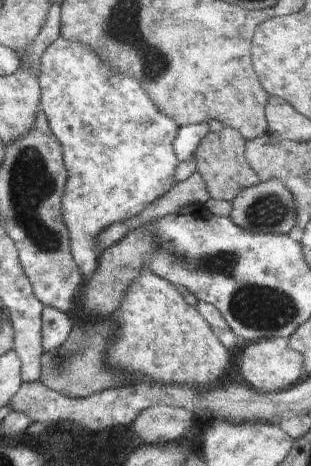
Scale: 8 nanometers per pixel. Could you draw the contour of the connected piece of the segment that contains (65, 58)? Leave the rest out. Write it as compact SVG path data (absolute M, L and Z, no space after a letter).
M62 36L44 50L37 82L41 94L40 109L62 148L66 168L60 214L68 230L71 256L79 272L89 278L94 274L103 252L98 246L98 234L116 222L140 214L146 206L173 188L179 164L174 155L173 141L180 126L174 122L174 118L160 112L158 104L152 102L140 80L116 72L106 60L100 58L92 46L72 42Z

